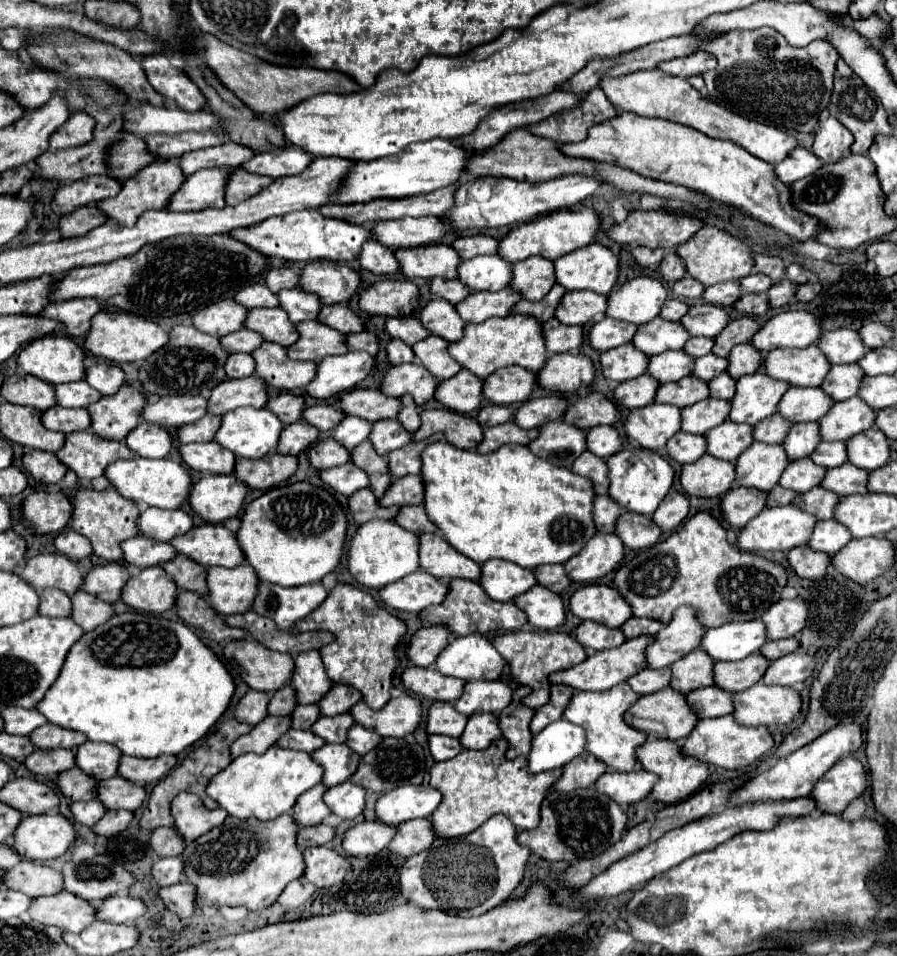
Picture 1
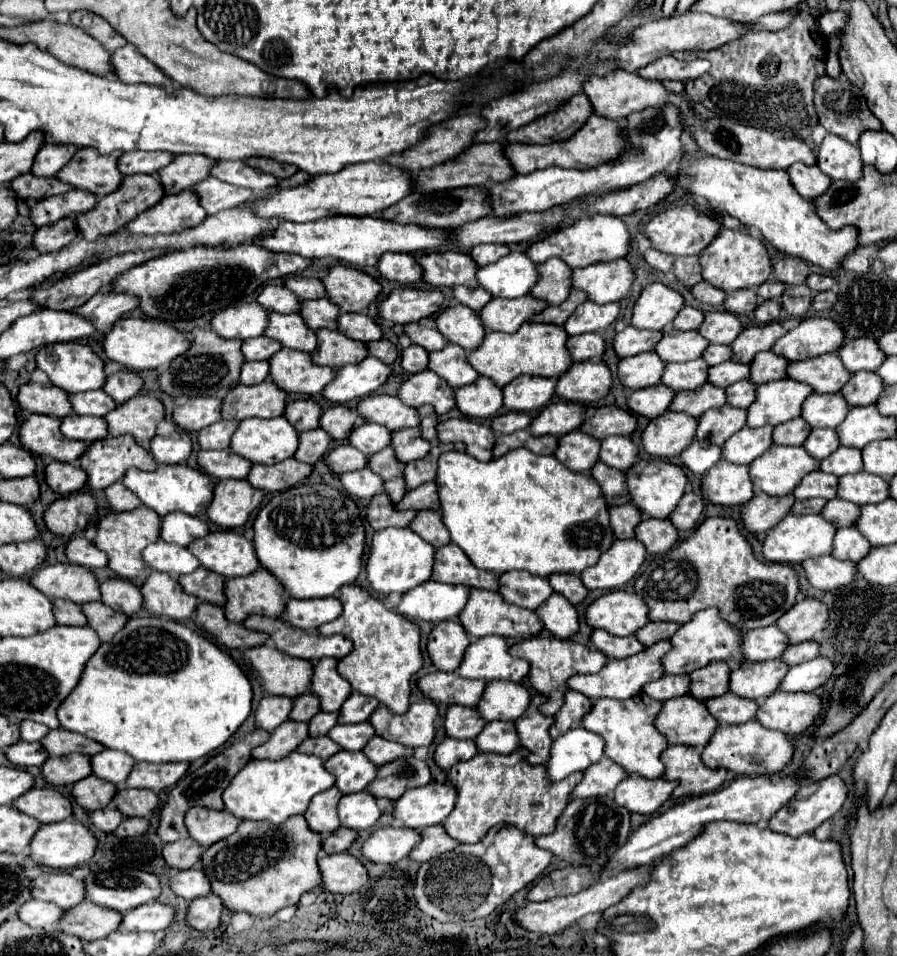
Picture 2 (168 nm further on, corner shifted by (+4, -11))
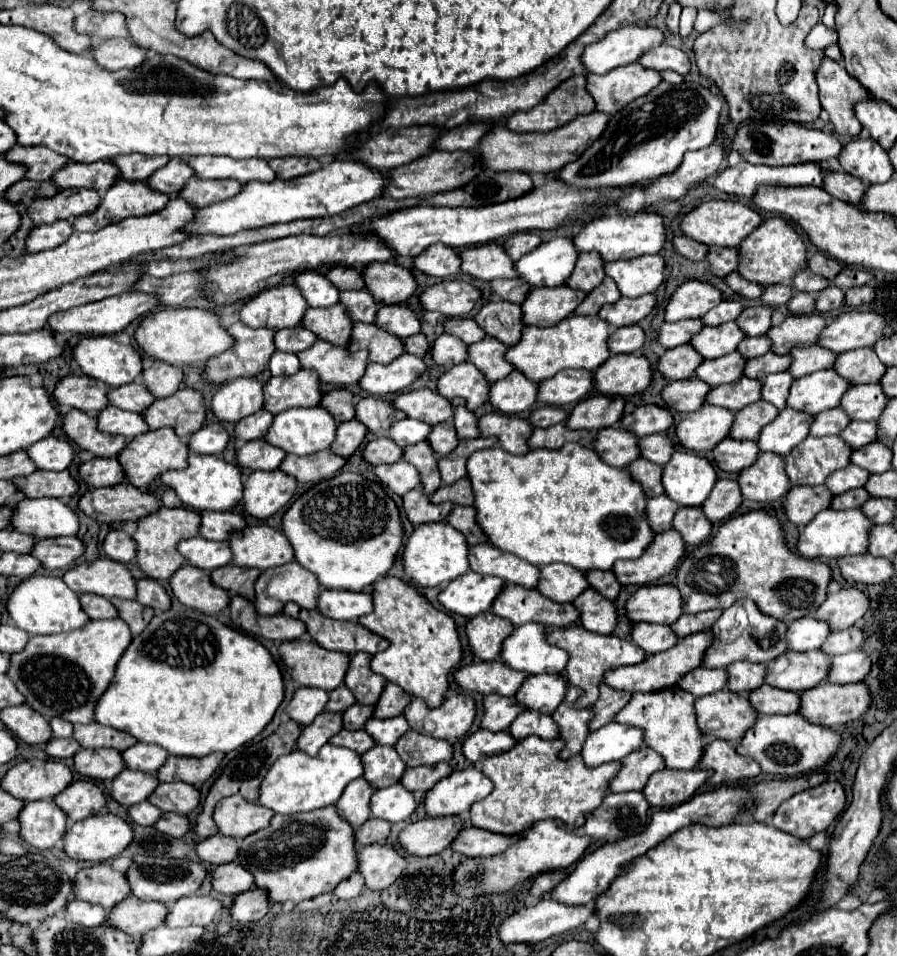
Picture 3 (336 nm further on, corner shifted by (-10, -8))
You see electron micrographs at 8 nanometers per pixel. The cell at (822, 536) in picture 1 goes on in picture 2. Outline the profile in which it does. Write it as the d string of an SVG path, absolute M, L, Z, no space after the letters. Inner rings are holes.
M853 526L837 528L837 534L833 538L833 550L831 550L835 558L855 562L855 560L861 560L861 556L865 556L865 552L869 550L871 550L871 544L861 534L857 534Z

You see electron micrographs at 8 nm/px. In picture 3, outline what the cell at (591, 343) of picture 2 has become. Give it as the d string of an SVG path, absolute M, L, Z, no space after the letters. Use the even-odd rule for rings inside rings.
M639 325L619 327L611 333L609 349L611 353L637 353L645 345L645 333Z

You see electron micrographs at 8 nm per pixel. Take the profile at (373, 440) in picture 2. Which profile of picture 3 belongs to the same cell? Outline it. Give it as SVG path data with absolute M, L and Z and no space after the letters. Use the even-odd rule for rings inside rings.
M403 419L403 421L397 421L391 429L389 429L389 437L393 437L393 441L397 445L403 445L403 447L409 447L409 445L415 445L419 441L425 441L431 433L431 425L429 423L423 423L423 421L417 421L417 419Z

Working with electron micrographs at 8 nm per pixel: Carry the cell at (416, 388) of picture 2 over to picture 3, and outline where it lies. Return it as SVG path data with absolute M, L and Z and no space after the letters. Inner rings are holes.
M473 363L455 365L437 383L437 389L443 397L447 397L447 399L463 397L467 401L467 409L471 409L471 411L475 411L477 407L481 407L487 401L489 387L491 387L491 383Z

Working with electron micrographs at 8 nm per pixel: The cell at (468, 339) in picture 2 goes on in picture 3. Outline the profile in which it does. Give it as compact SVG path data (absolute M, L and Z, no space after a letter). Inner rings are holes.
M489 301L475 315L475 321L485 329L487 335L497 337L507 345L515 345L523 331L521 305L511 301Z

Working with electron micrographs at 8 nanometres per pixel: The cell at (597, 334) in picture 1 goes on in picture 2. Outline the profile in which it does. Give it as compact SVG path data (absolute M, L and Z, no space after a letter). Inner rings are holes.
M629 326L623 332L615 334L613 350L619 358L635 356L641 352L649 352L659 338L661 338L661 332L647 332L647 330L637 330Z

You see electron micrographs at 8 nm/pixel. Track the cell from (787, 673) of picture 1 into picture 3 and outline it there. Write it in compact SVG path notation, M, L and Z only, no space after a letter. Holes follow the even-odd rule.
M857 649L847 655L833 657L829 681L857 683L857 681L863 681L869 675L869 671L871 671L871 657L865 651Z

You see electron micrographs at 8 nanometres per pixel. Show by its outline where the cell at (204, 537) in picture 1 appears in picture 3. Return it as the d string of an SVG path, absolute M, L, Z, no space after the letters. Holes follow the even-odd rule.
M251 525L239 533L233 533L229 543L233 563L239 567L257 567L265 571L285 565L295 557L287 535L269 525Z

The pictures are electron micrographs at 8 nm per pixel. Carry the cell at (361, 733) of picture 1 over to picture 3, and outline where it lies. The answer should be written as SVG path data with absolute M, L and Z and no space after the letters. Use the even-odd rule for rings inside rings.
M407 731L395 749L409 767L435 765L441 761L451 761L453 757L453 745L449 741L435 739L417 731Z

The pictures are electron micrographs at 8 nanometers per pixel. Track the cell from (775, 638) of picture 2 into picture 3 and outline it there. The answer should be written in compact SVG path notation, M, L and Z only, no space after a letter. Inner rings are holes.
M811 615L793 621L787 631L787 647L789 651L811 651L821 649L821 645L831 635L831 627L827 621L813 619Z

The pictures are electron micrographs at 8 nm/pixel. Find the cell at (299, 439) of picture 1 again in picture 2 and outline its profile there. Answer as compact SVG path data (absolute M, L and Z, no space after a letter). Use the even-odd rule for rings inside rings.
M321 428L317 430L309 430L309 432L301 432L299 436L299 446L295 452L295 460L299 462L307 462L307 464L315 464L319 458L323 458L323 454L327 452L331 440L329 434L323 432Z

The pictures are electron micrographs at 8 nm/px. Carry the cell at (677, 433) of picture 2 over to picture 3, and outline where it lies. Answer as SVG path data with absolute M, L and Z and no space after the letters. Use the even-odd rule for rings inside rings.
M703 405L681 419L677 425L677 437L683 447L697 453L707 453L729 435L733 421L733 411L715 405Z

